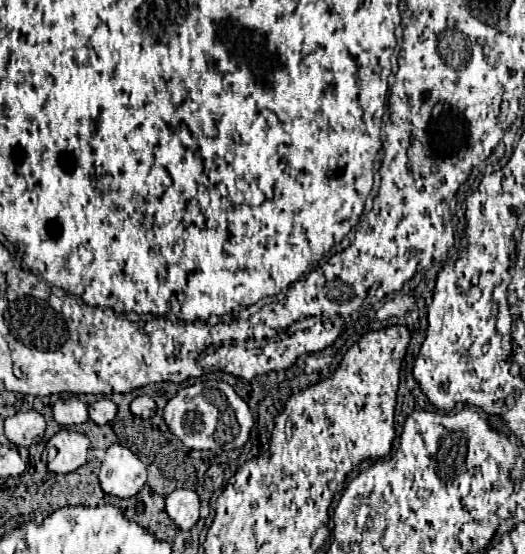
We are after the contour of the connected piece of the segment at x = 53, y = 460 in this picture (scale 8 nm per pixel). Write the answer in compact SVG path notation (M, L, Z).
M63 428L45 444L43 460L49 472L69 474L85 464L87 450L89 450L89 438L85 434Z

